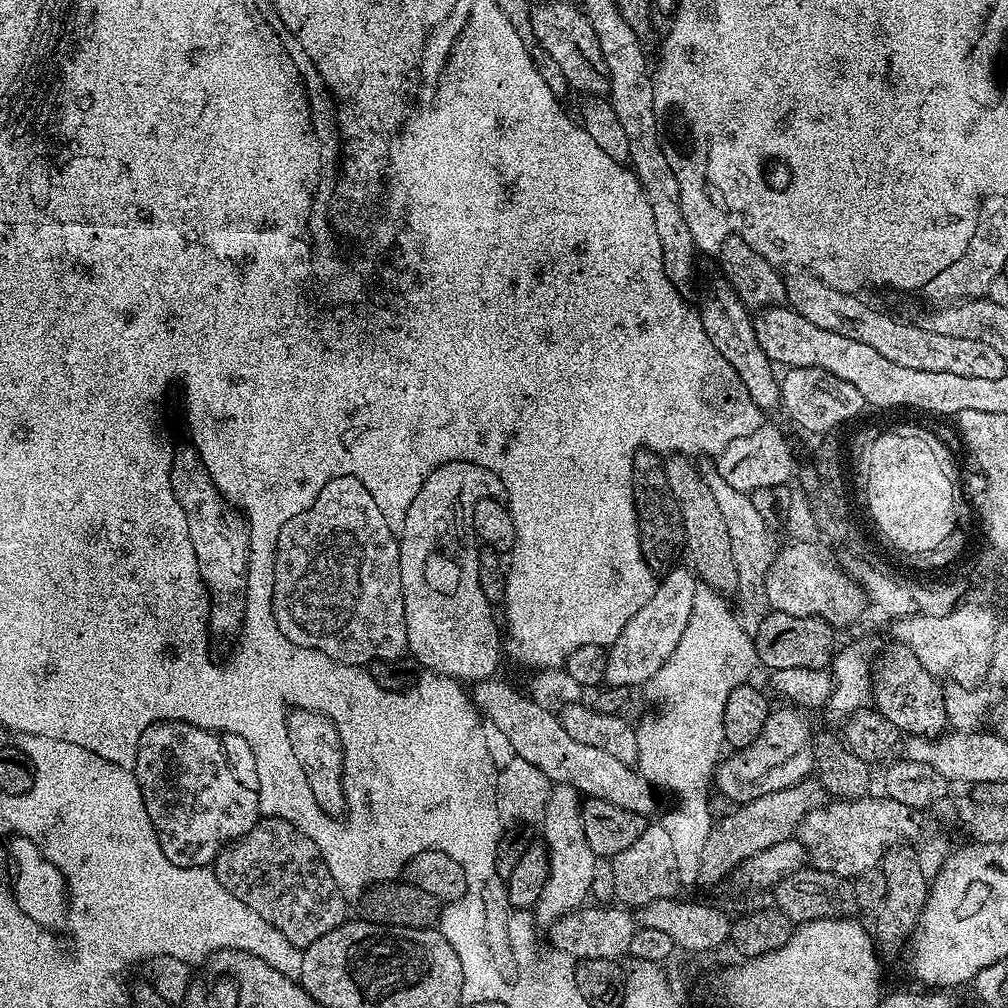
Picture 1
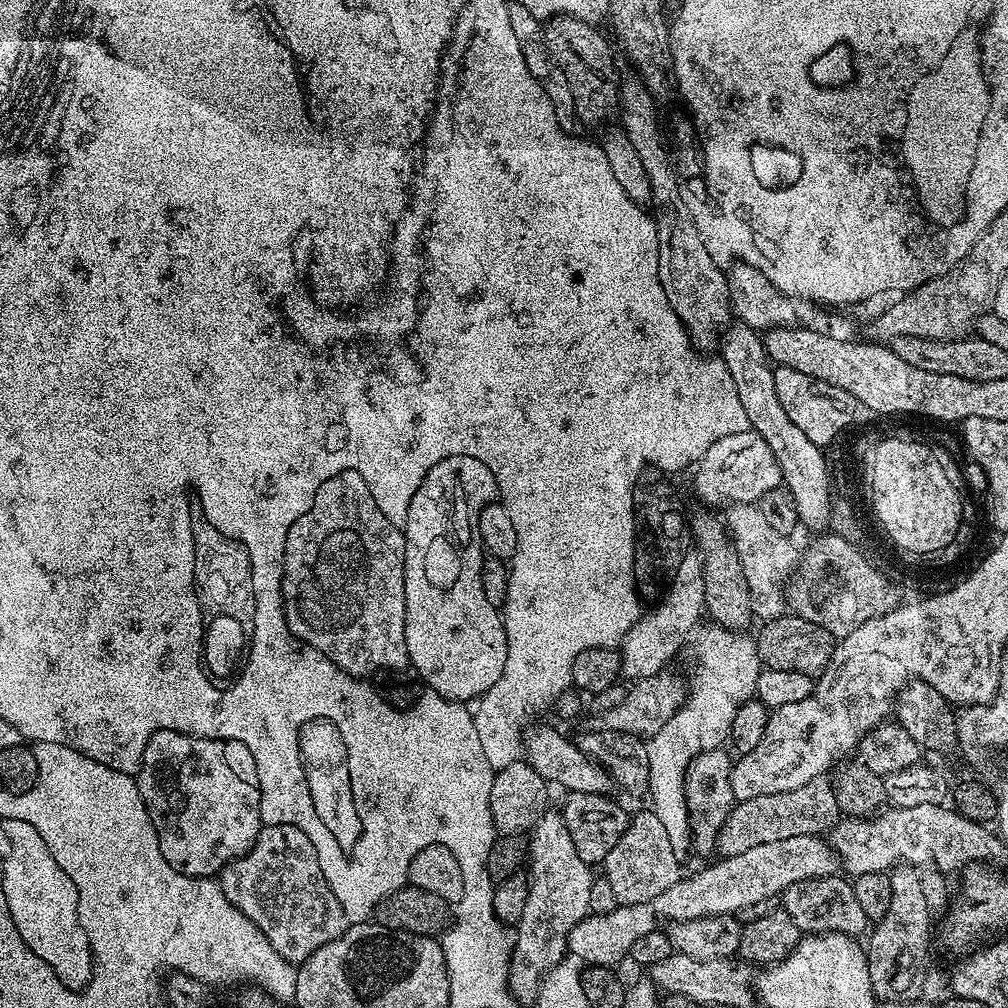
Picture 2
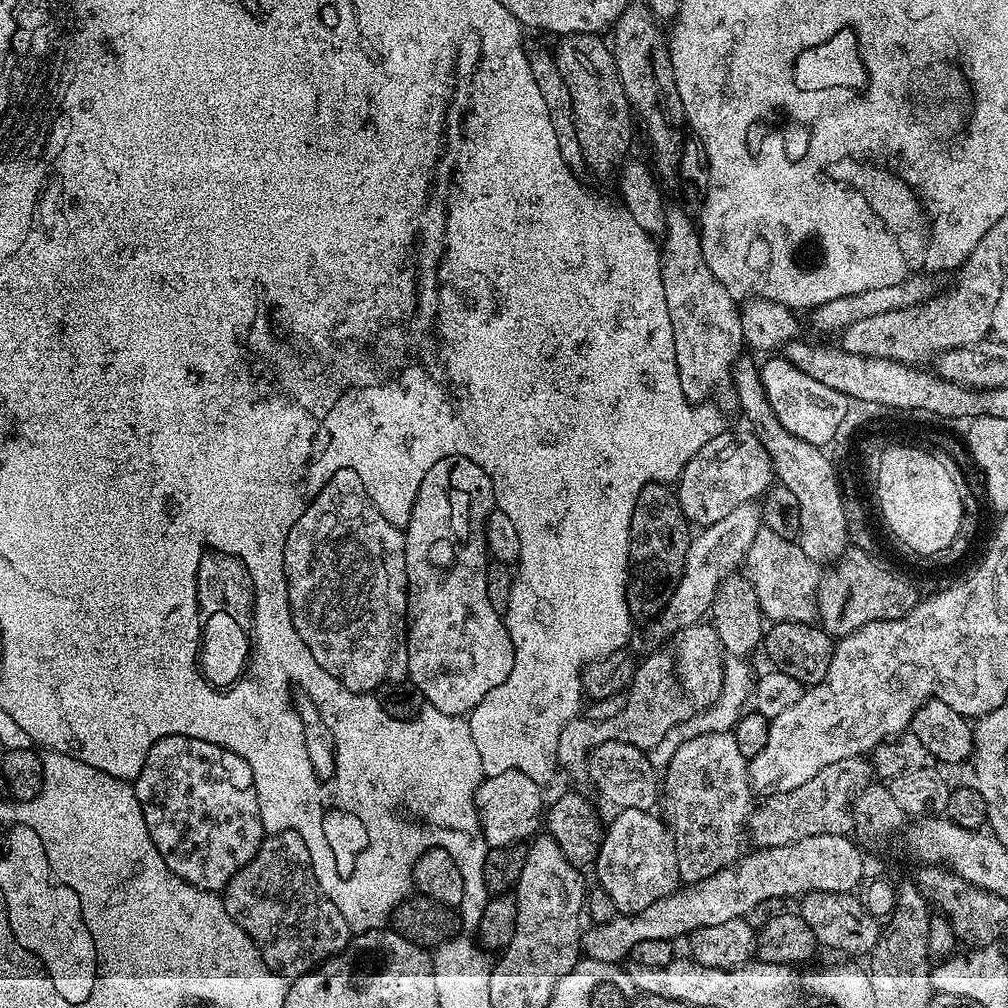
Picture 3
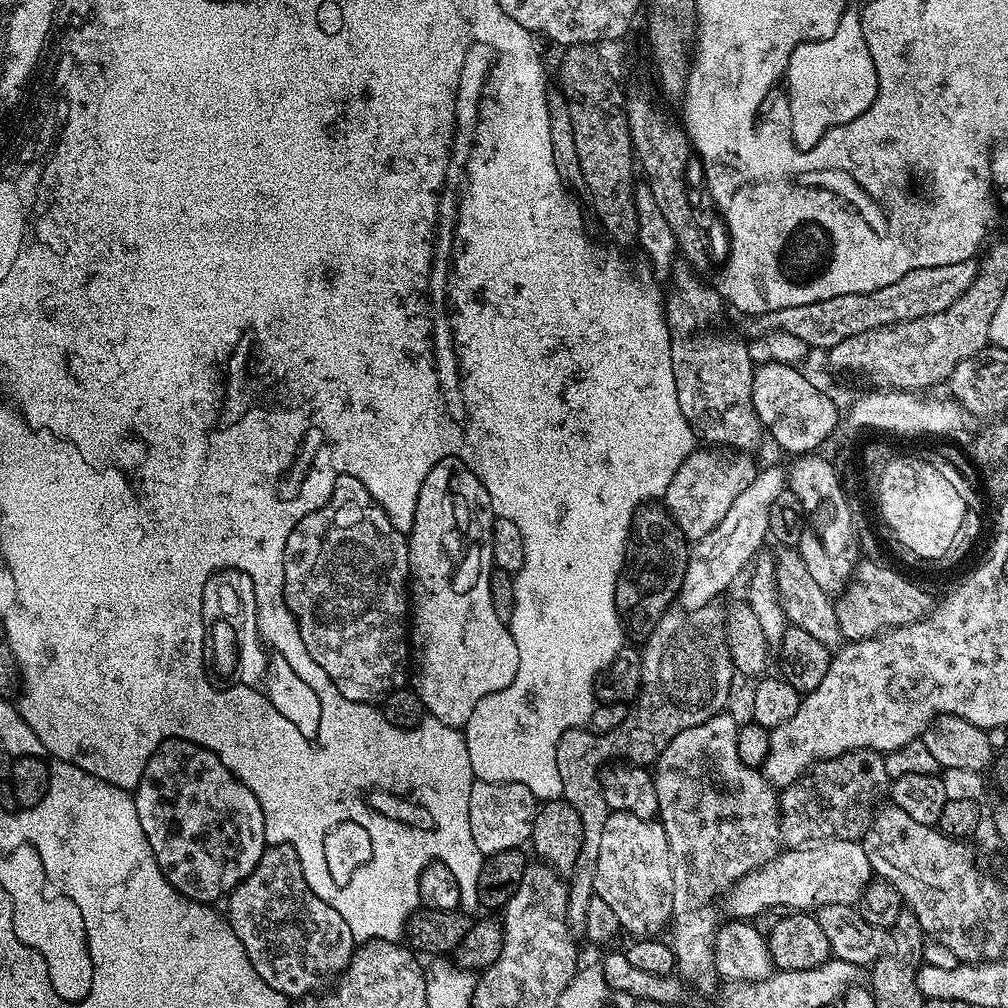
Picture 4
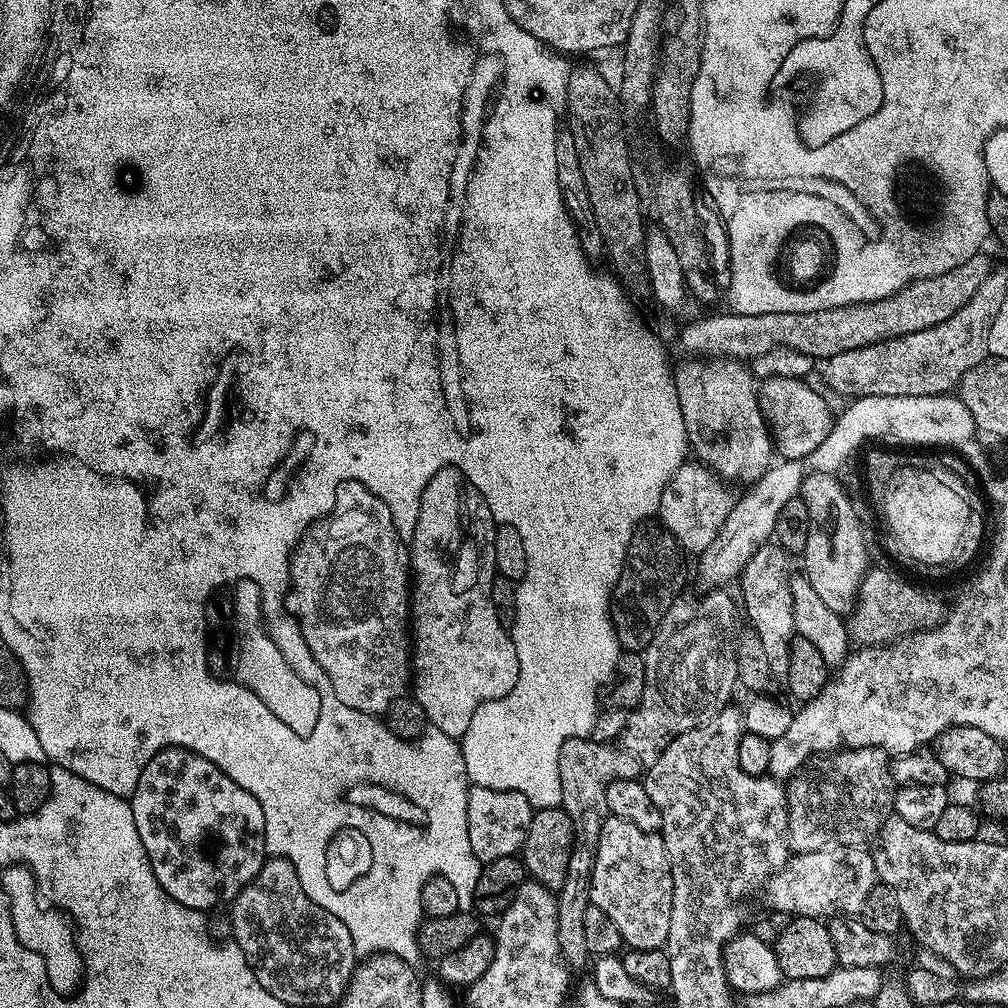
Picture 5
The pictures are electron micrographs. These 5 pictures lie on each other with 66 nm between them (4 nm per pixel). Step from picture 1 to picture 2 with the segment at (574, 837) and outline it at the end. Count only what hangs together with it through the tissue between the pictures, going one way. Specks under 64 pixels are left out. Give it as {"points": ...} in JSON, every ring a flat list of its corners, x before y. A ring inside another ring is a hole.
{"points":[[560,810,545,812,539,822,530,829,526,864,529,869,532,867,532,876,527,877,526,906,522,910,520,923,514,928,514,947,508,965,508,990,520,1002,535,1001,544,977,553,966,569,955,568,935,579,920,589,915,590,890,594,877,593,869,578,856,578,850,574,850,574,838,570,838,570,830,566,830,564,813]]}

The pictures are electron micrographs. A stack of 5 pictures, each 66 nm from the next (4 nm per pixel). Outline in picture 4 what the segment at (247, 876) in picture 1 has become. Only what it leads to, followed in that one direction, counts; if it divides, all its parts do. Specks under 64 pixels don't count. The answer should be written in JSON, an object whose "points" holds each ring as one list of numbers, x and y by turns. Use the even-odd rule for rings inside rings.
{"points":[[289,844,265,847,258,866,226,897,226,919,240,939,254,970,285,998,303,998,327,989,346,970,354,951,350,926,342,922,342,914,334,906,326,906,318,894,310,890,302,874,298,854]]}

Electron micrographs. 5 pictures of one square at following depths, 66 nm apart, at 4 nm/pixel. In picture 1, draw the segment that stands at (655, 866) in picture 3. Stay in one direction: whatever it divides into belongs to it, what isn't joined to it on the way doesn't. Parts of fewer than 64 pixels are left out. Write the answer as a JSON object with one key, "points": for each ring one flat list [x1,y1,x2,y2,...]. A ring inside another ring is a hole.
{"points":[[649,823,626,850,622,850,612,860,616,891,615,899,624,906,643,906,655,900,671,900,681,891,678,878,678,861,674,858,674,849,670,834,666,834,663,823]]}

